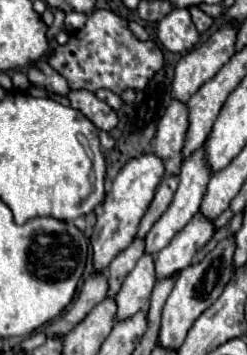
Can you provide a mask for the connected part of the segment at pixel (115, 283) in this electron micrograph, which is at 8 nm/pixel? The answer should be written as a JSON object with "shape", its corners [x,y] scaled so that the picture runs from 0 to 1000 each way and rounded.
{"shape":[[[547,673],[498,713],[482,713],[482,718],[449,735],[449,746],[441,746],[441,758],[433,758],[433,792],[441,792],[433,837],[441,837],[441,842],[457,842],[457,837],[474,831],[474,820],[482,820],[482,808],[490,808],[506,775],[547,752],[547,741],[563,735],[571,718],[579,718],[579,679]]]}

